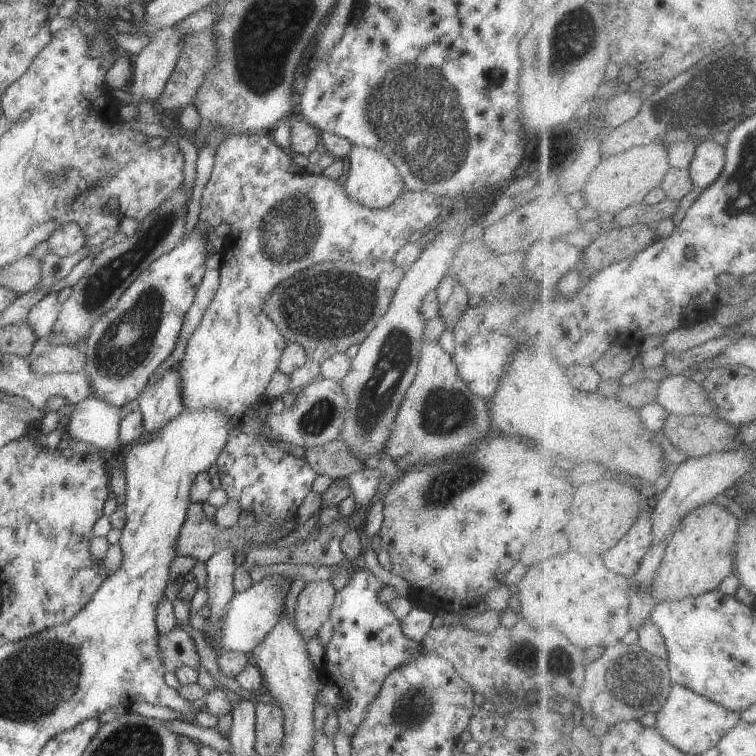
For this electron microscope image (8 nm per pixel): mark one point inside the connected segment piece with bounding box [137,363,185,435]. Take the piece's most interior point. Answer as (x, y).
(161, 401)

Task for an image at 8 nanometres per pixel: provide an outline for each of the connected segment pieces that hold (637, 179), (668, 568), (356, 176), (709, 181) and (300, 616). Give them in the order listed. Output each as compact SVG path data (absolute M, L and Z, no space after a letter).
M667 141L661 144L635 146L614 158L606 158L596 168L584 190L586 202L590 208L594 204L594 210L598 210L598 213L610 212L618 215L625 209L642 206L653 189L663 187L666 176L672 170L670 144Z
M708 502L700 506L694 512L690 512L676 532L676 536L671 541L668 548L664 564L660 567L660 572L654 582L653 596L659 602L668 600L684 600L689 597L700 597L702 594L719 590L720 586L729 578L737 573L737 550L740 538L740 528L743 522L734 512L728 508Z
M353 145L348 154L348 160L350 161L350 174L348 174L344 188L348 197L352 198L356 204L369 209L382 210L394 204L406 192L403 178L400 178L396 166L384 153L372 148Z
M712 138L699 142L696 160L691 169L695 186L704 190L716 185L727 166L727 146Z
M322 580L307 582L300 592L293 619L296 628L304 634L304 640L311 641L329 620L335 593L333 584Z

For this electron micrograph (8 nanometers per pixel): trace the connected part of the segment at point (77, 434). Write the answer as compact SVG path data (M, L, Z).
M90 395L74 406L64 431L68 439L94 445L111 458L114 450L120 446L122 419L118 406Z

